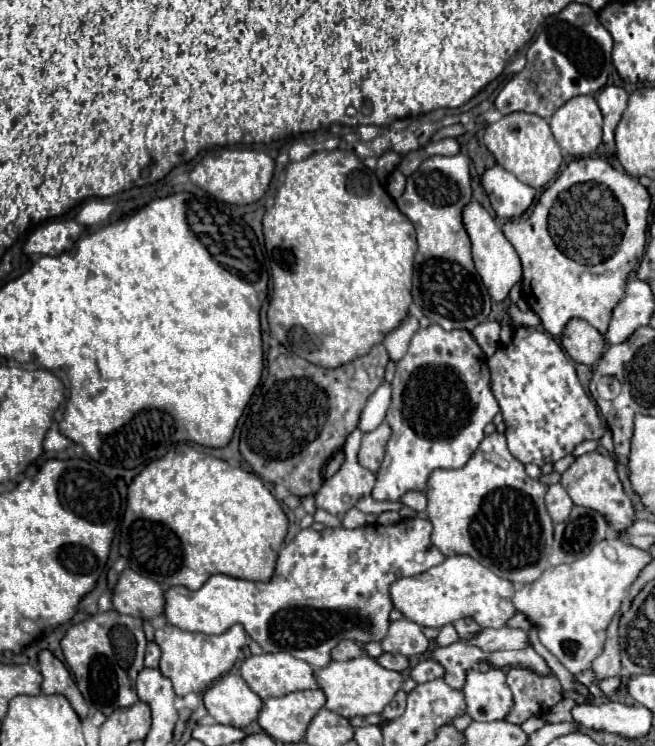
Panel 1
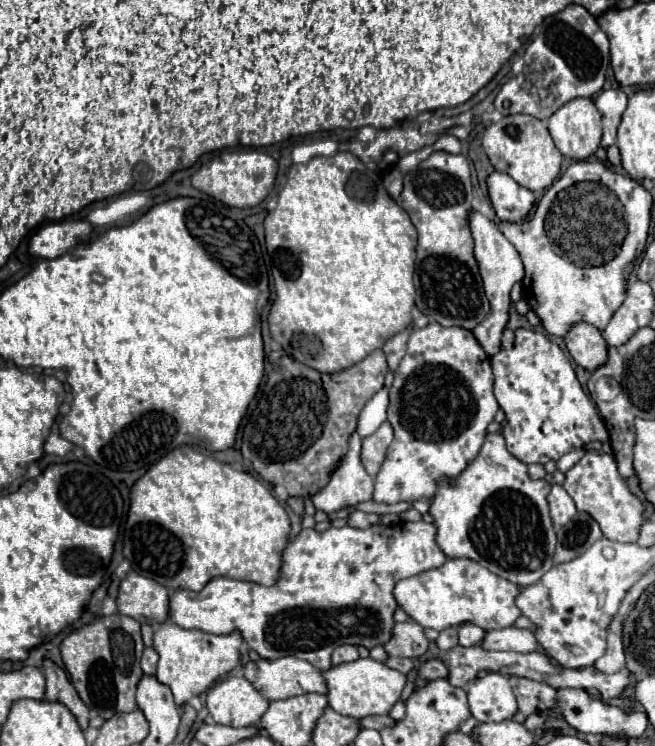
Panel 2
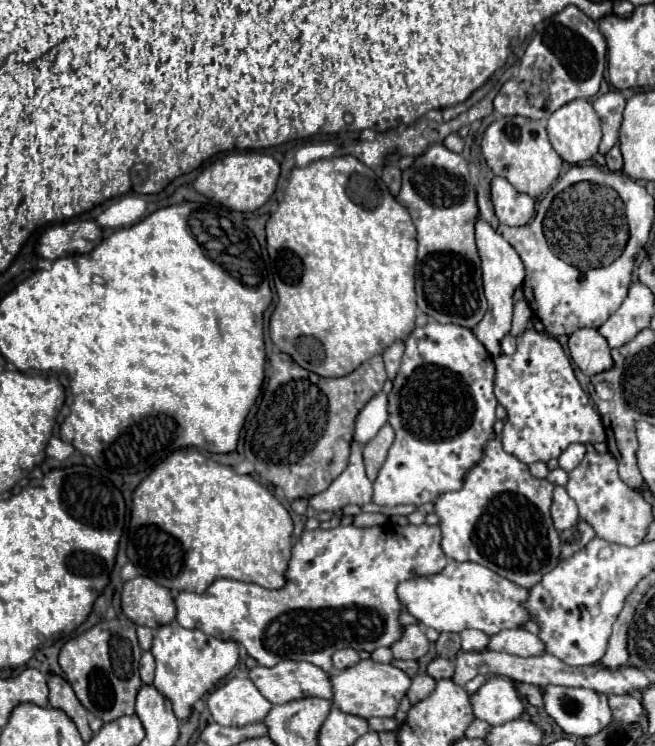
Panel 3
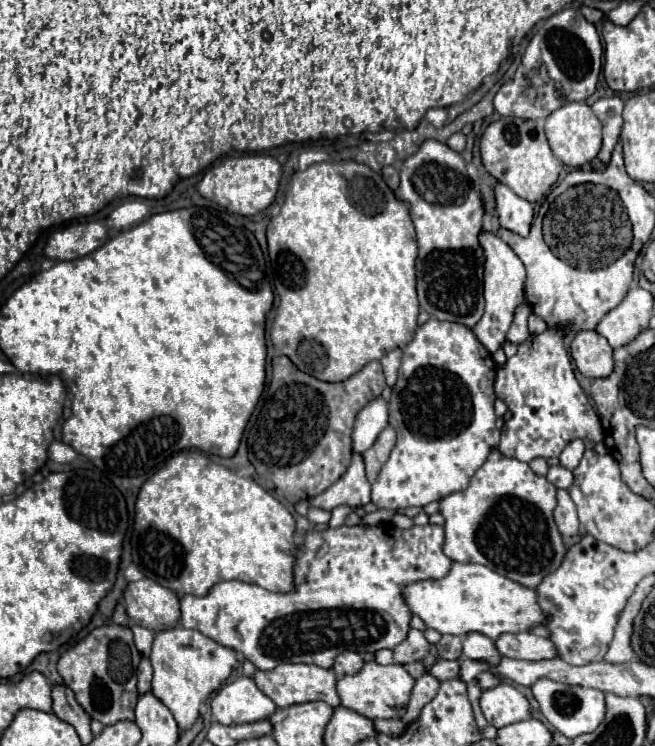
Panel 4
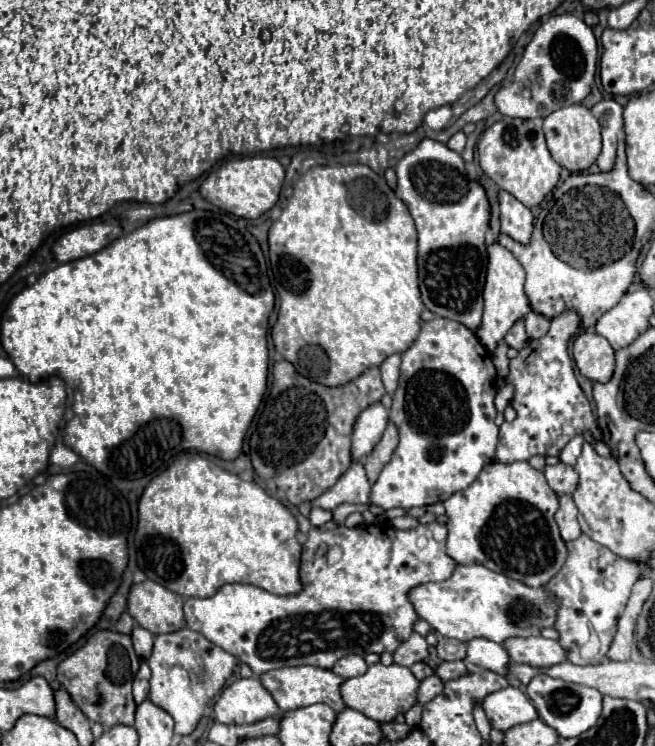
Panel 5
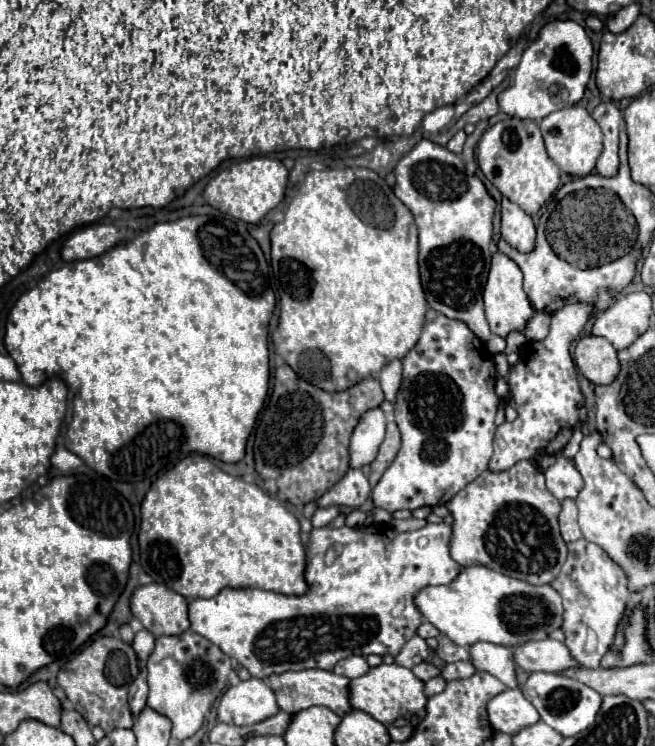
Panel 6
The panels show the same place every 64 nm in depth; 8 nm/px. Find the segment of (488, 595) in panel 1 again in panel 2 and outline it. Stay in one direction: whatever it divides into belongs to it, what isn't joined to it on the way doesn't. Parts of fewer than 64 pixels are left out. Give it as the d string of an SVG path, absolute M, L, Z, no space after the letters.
M450 558L440 568L410 576L394 586L394 598L398 606L422 628L458 628L462 622L472 622L484 630L498 630L512 626L520 616L514 604L518 586L492 574L488 568L480 566L468 558Z

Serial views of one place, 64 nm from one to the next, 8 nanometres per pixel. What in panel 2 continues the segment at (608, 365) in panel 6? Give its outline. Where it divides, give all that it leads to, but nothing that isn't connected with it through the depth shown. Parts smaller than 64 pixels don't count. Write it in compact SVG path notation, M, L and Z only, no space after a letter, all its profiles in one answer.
M578 322L570 328L570 332L564 336L566 348L574 362L586 370L596 370L606 360L606 340L602 338L600 330L592 324Z

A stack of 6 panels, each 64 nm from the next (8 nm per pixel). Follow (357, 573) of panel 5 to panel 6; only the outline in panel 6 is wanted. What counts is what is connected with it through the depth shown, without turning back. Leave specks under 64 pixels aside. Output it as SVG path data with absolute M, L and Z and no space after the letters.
M446 522L426 524L424 528L414 532L396 532L390 526L382 530L376 524L355 528L342 526L338 530L312 528L310 542L306 544L306 572L304 572L308 582L306 594L282 596L258 588L224 588L214 598L208 600L198 598L188 602L190 630L216 644L224 654L238 660L256 678L268 678L270 674L304 668L332 670L338 660L354 654L396 656L396 652L400 652L400 648L404 646L404 640L410 640L422 622L422 614L414 606L414 594L426 586L450 584L460 572L460 566L452 560L448 552L450 534L452 528Z

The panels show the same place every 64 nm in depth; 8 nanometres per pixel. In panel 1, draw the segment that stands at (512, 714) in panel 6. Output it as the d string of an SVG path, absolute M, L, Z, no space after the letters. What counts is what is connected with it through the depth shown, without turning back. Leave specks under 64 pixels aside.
M470 668L462 692L466 698L466 714L476 722L504 720L510 712L512 692L500 668L490 668L488 672Z

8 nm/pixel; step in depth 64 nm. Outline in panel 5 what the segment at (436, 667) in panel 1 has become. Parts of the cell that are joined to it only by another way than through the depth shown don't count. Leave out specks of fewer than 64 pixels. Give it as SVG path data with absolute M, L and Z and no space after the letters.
M456 660L456 662L442 662L434 674L442 680L442 682L448 682L452 678L460 678L460 676L466 676L468 674L468 668L462 660Z

